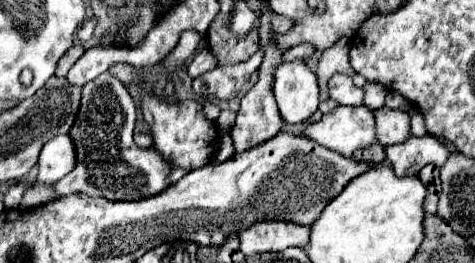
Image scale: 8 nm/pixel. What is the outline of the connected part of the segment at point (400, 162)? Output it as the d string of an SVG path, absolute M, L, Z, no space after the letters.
M434 135L410 137L406 143L384 147L384 153L394 173L400 177L406 175L414 167L418 167L420 171L428 163L434 163L440 167L442 163L446 163L446 157L448 157L446 145Z

